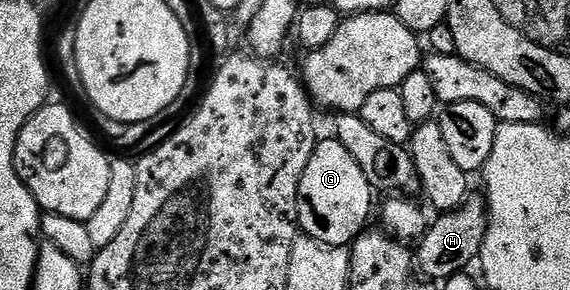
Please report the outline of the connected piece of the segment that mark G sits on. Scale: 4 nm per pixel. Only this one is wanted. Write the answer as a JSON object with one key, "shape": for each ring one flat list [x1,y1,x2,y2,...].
{"shape":[[334,138,321,139,310,162,306,162,306,170,298,186,299,231,318,242,348,248,369,227,372,195,372,184,366,174,362,174,362,166,354,162,350,150]]}

